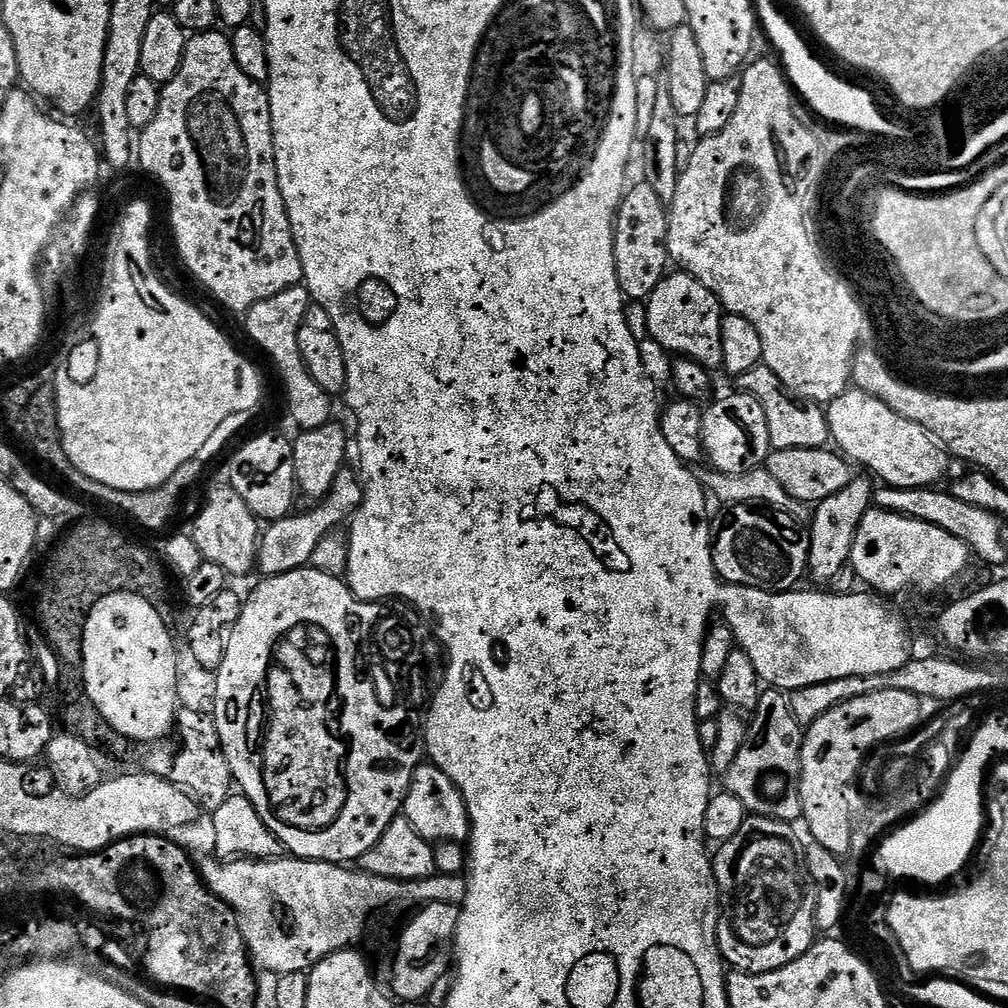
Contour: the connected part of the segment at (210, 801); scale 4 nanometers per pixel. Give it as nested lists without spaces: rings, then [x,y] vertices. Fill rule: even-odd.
[[[181,707],[176,713],[175,736],[176,741],[169,748],[160,748],[149,758],[148,764],[146,764],[147,771],[153,772],[154,775],[162,777],[166,782],[170,782],[174,786],[178,786],[182,791],[189,792],[196,799],[201,809],[215,810],[218,806],[222,806],[222,802],[226,802],[226,798],[233,795],[234,781],[230,766],[226,762],[224,747],[218,738],[215,719],[211,715],[204,715]]]

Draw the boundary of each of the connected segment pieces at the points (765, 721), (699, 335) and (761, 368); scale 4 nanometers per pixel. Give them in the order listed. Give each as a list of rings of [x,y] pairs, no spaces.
[[[764,690],[761,691],[760,697],[758,698],[758,706],[755,712],[751,713],[750,723],[748,724],[748,736],[744,740],[742,750],[738,750],[738,758],[734,758],[734,762],[730,766],[730,770],[723,773],[722,780],[724,780],[723,787],[727,791],[734,794],[734,798],[738,798],[742,802],[745,813],[754,816],[765,816],[771,820],[780,820],[783,824],[792,824],[793,822],[799,821],[802,816],[802,802],[800,801],[800,747],[804,744],[804,732],[802,726],[794,718],[794,714],[790,710],[788,705],[788,696],[780,690]]]
[[[676,270],[665,275],[662,282],[648,295],[648,335],[651,343],[656,343],[658,347],[665,348],[668,352],[677,352],[677,357],[685,360],[693,360],[696,364],[701,364],[703,368],[709,370],[723,369],[722,362],[722,322],[725,313],[720,307],[720,300],[702,282],[698,282],[691,274],[683,270]]]
[[[761,362],[754,370],[746,370],[746,374],[735,377],[734,384],[739,391],[747,392],[762,406],[766,414],[766,426],[770,426],[773,449],[814,450],[829,443],[827,411],[819,404],[793,396],[782,386],[778,374],[774,374],[774,370],[767,368],[764,363]]]

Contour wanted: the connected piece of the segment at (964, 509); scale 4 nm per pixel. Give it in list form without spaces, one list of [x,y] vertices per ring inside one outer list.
[[[880,486],[874,492],[875,507],[881,508],[884,512],[893,512],[899,516],[909,516],[912,520],[921,520],[930,526],[938,526],[942,530],[946,530],[946,534],[950,534],[954,538],[958,538],[968,548],[969,553],[973,557],[976,556],[984,564],[1000,564],[1004,560],[1004,528],[1001,517],[995,516],[993,512],[986,510],[978,510],[976,506],[969,506],[966,502],[958,502],[956,498],[951,496],[949,491],[936,492],[935,487],[930,488],[889,488]]]

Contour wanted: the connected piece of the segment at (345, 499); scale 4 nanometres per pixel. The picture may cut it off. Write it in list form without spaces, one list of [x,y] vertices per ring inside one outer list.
[[[345,466],[338,470],[338,478],[334,478],[334,486],[324,499],[319,501],[309,512],[297,511],[280,520],[271,521],[263,529],[260,546],[256,549],[255,567],[260,568],[260,576],[281,576],[299,568],[311,565],[314,550],[327,536],[333,535],[340,527],[347,525],[362,506],[364,483],[360,481],[359,471],[355,467]]]

